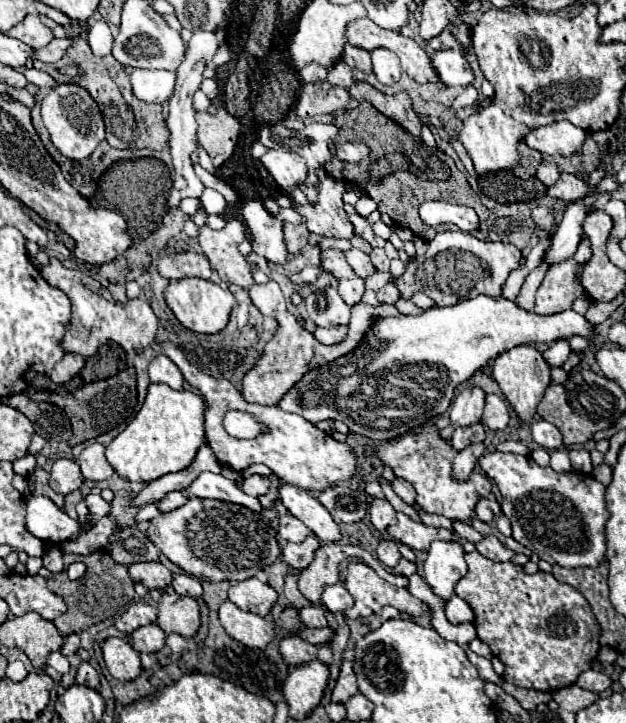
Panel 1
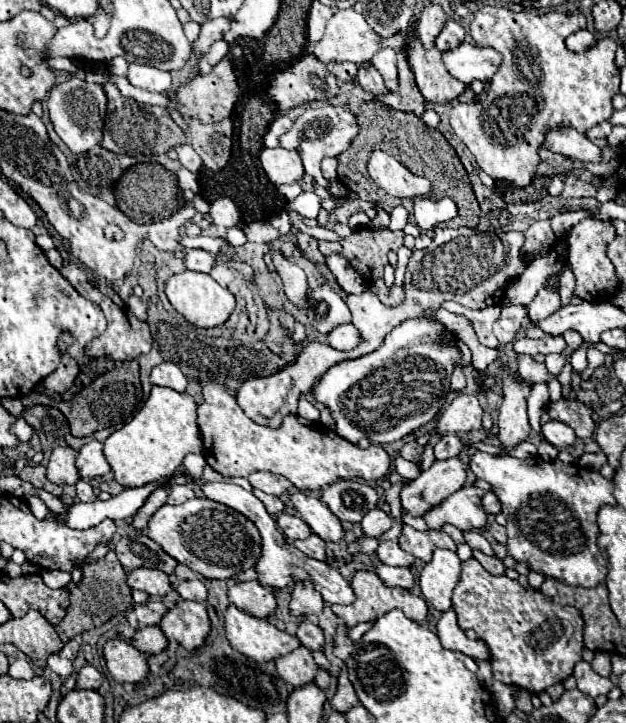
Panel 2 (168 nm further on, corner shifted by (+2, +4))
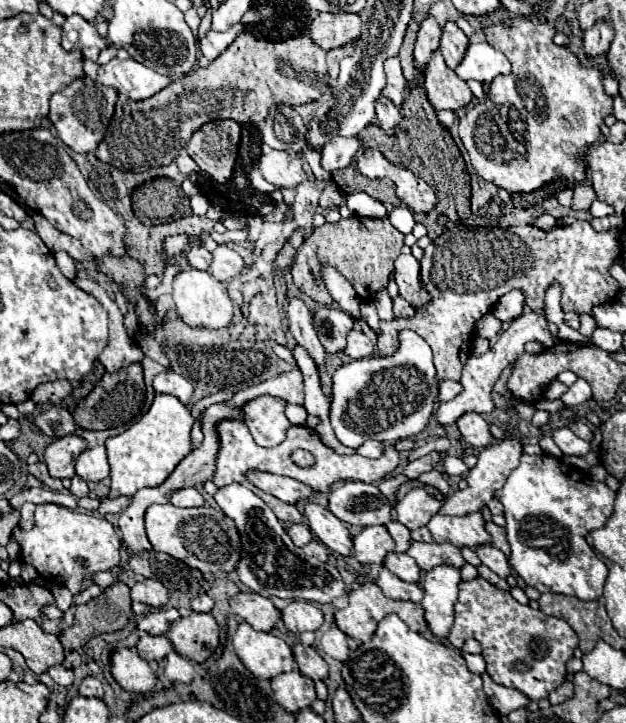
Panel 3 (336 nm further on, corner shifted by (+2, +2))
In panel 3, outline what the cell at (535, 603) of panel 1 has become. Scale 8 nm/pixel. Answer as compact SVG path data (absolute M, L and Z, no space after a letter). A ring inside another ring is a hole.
M482 576L460 582L454 612L456 620L448 640L456 648L462 648L468 638L476 638L482 644L486 672L496 684L516 688L530 700L540 700L564 682L566 662L578 648L578 636L562 618L548 616L528 604L520 604L508 590L492 586Z

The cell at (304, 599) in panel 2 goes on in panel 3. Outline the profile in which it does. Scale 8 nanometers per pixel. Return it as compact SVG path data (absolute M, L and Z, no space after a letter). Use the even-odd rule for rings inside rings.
M292 600L282 610L282 622L292 632L306 632L306 630L318 630L322 624L322 612L306 600Z

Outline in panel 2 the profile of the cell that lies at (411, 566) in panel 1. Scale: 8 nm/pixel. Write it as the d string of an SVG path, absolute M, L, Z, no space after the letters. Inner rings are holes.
M380 564L376 568L376 574L380 576L380 580L386 586L398 586L398 588L406 588L406 590L412 590L412 586L414 586L414 576L408 568L394 568L394 566Z

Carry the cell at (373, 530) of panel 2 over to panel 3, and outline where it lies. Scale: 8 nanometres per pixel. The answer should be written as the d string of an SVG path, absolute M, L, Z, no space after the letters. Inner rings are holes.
M366 526L354 538L354 556L362 564L372 564L372 562L382 564L384 556L392 550L394 550L394 540L388 534L386 526Z

